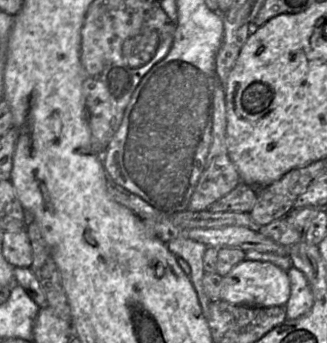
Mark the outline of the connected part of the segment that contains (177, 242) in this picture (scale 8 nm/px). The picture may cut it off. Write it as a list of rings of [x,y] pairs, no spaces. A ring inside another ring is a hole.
[[[183,237],[176,238],[170,241],[167,245],[169,250],[177,258],[182,258],[189,264],[191,268],[190,280],[197,293],[203,314],[207,319],[208,309],[211,303],[211,300],[207,296],[203,286],[203,277],[206,273],[203,266],[203,257],[207,246],[200,242]]]

